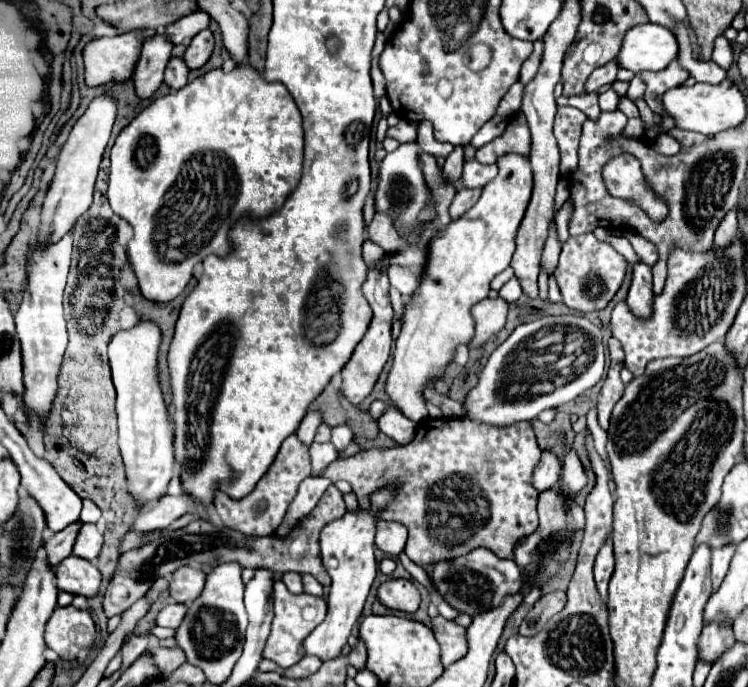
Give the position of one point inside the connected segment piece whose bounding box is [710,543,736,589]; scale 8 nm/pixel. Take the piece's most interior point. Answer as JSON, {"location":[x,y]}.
{"location":[721,559]}

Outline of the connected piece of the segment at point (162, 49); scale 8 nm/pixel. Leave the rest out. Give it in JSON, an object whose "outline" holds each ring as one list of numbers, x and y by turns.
{"outline":[[156,33,146,39,134,71,138,97,148,99,160,87,160,83,164,81,166,63,172,57,172,47,174,45,170,45,170,39,166,39,164,33]]}

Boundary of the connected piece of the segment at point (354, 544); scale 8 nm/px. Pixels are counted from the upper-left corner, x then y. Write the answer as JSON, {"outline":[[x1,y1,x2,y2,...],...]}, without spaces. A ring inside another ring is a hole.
{"outline":[[390,485,382,487,380,491,374,491,374,495,370,495,368,509,358,505,356,511,346,511,346,515,340,521,332,521,322,529,320,555,322,555,322,565,332,579,332,585,330,585,326,619,302,643,306,655,314,655,320,661,336,659,342,653,344,645,348,643,350,631,362,613,364,601,376,577,374,531,376,531,376,523,380,521,378,513,386,503,390,503,390,499,394,499,394,493,396,493,396,487,390,487]]}

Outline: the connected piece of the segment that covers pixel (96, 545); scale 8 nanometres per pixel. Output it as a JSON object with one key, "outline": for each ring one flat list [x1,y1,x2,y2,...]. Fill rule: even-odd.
{"outline":[[84,523,80,533,78,533,78,541,76,541,72,553,82,557,82,559,94,561,100,555,102,541,104,541,102,533,96,529,96,525,94,523]]}

